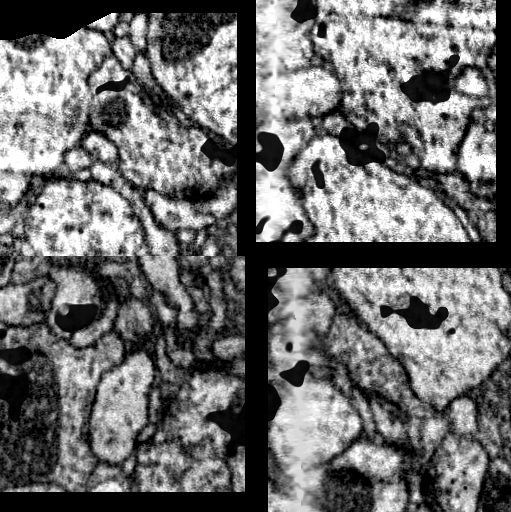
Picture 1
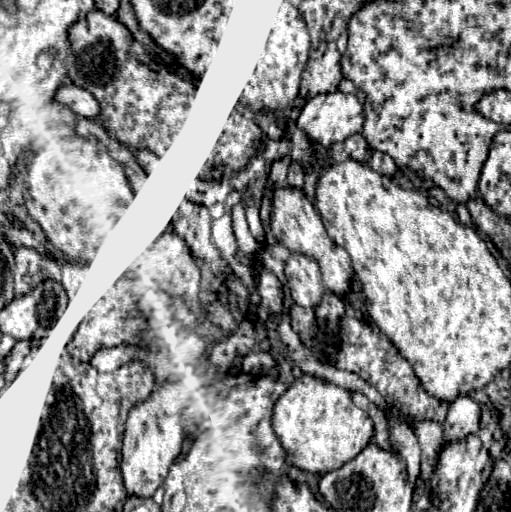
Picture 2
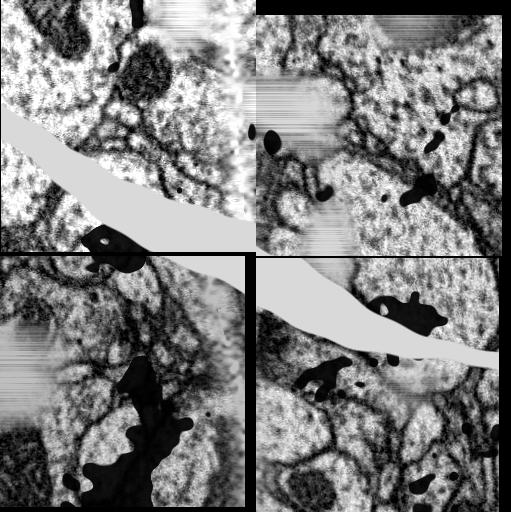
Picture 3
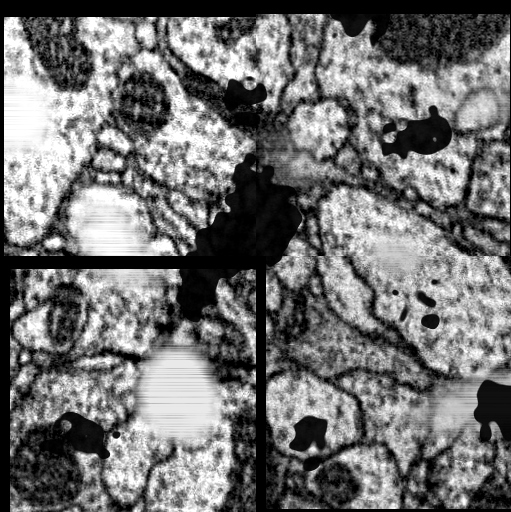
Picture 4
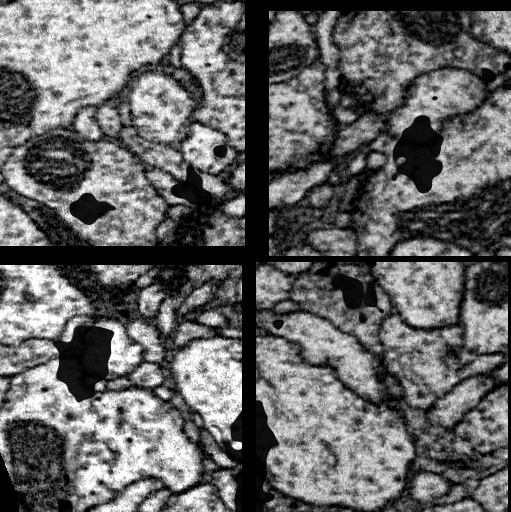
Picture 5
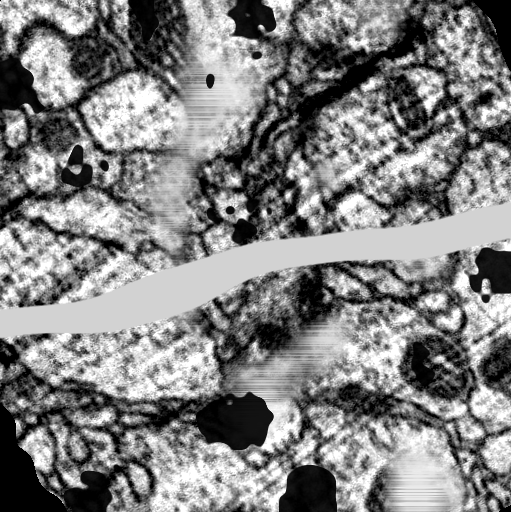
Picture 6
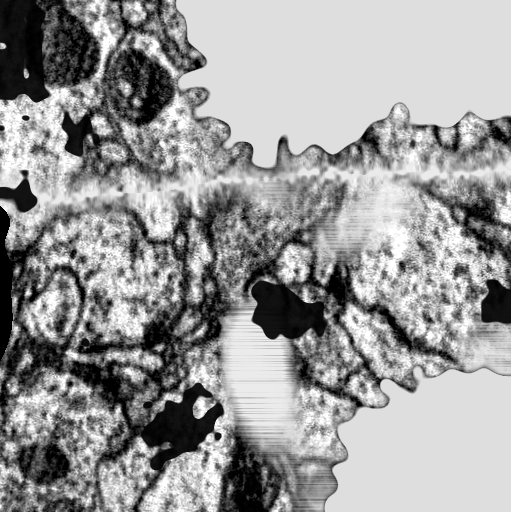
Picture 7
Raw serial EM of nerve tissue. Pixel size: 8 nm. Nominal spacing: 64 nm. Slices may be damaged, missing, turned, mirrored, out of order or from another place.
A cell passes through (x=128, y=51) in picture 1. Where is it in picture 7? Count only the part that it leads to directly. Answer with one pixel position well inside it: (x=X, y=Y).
(x=135, y=15)

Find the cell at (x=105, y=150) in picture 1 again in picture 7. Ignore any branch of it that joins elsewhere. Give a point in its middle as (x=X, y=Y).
(x=99, y=128)

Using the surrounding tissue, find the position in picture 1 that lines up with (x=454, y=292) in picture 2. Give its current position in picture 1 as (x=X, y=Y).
(x=452, y=292)

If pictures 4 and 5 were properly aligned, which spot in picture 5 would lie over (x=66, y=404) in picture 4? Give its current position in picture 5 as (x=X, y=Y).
(x=366, y=46)

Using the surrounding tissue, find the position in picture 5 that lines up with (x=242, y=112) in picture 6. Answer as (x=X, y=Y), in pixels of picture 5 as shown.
(x=373, y=198)

